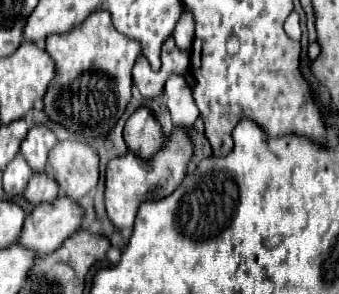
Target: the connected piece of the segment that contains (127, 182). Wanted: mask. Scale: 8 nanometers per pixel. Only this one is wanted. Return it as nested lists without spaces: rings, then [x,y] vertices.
[[[173,127],[163,147],[151,157],[141,159],[139,155],[127,151],[119,159],[111,159],[107,165],[107,187],[105,187],[105,207],[111,223],[117,229],[133,227],[133,219],[137,217],[137,207],[143,199],[163,199],[173,193],[183,177],[187,175],[187,165],[193,157],[193,141],[189,131],[181,131],[181,127]]]

